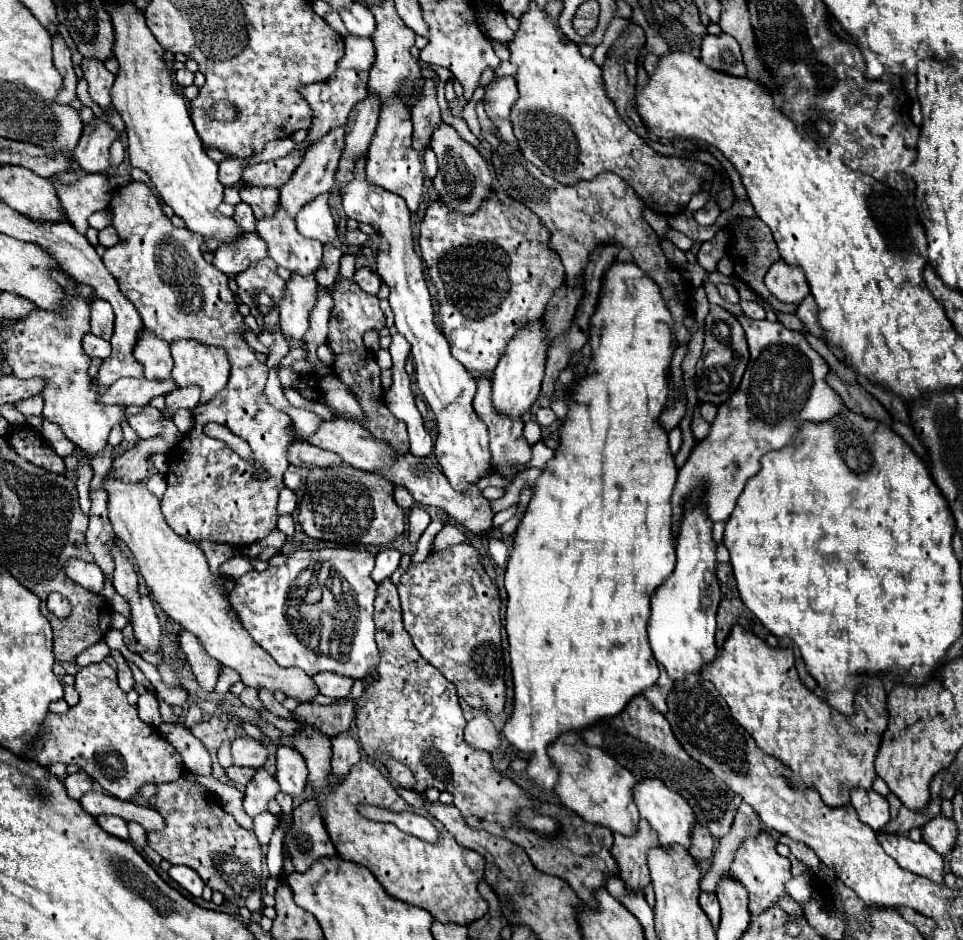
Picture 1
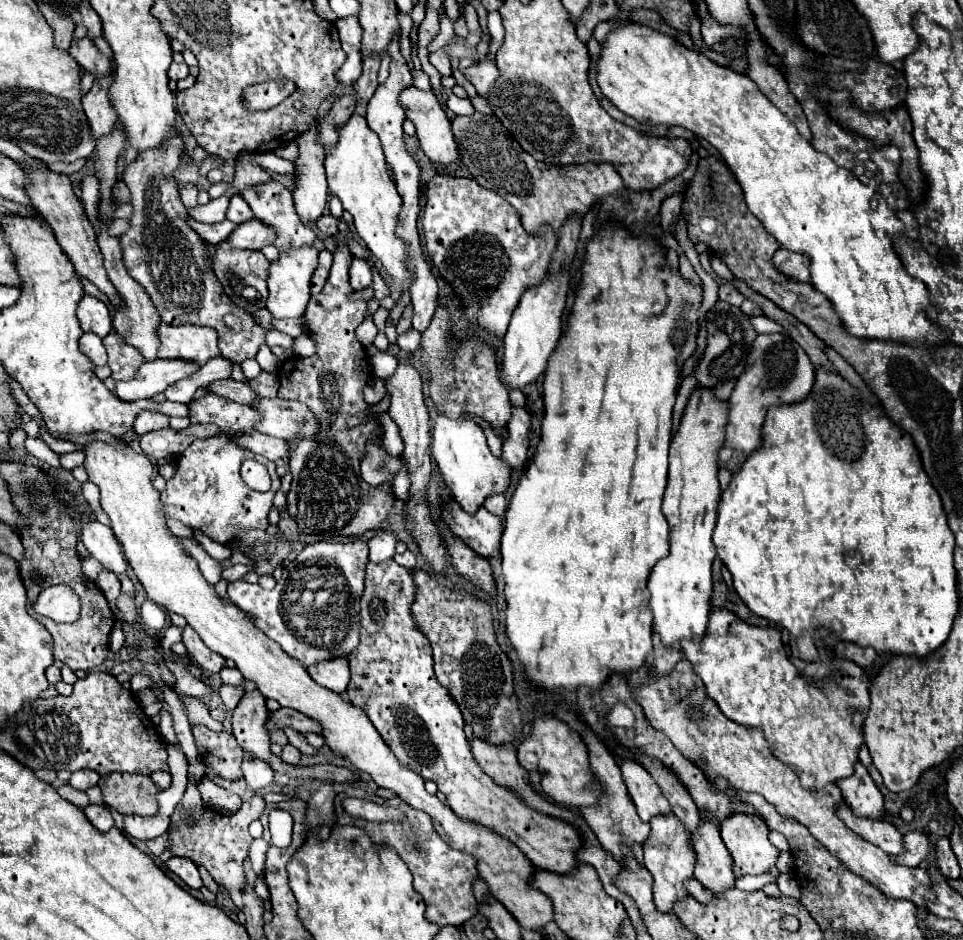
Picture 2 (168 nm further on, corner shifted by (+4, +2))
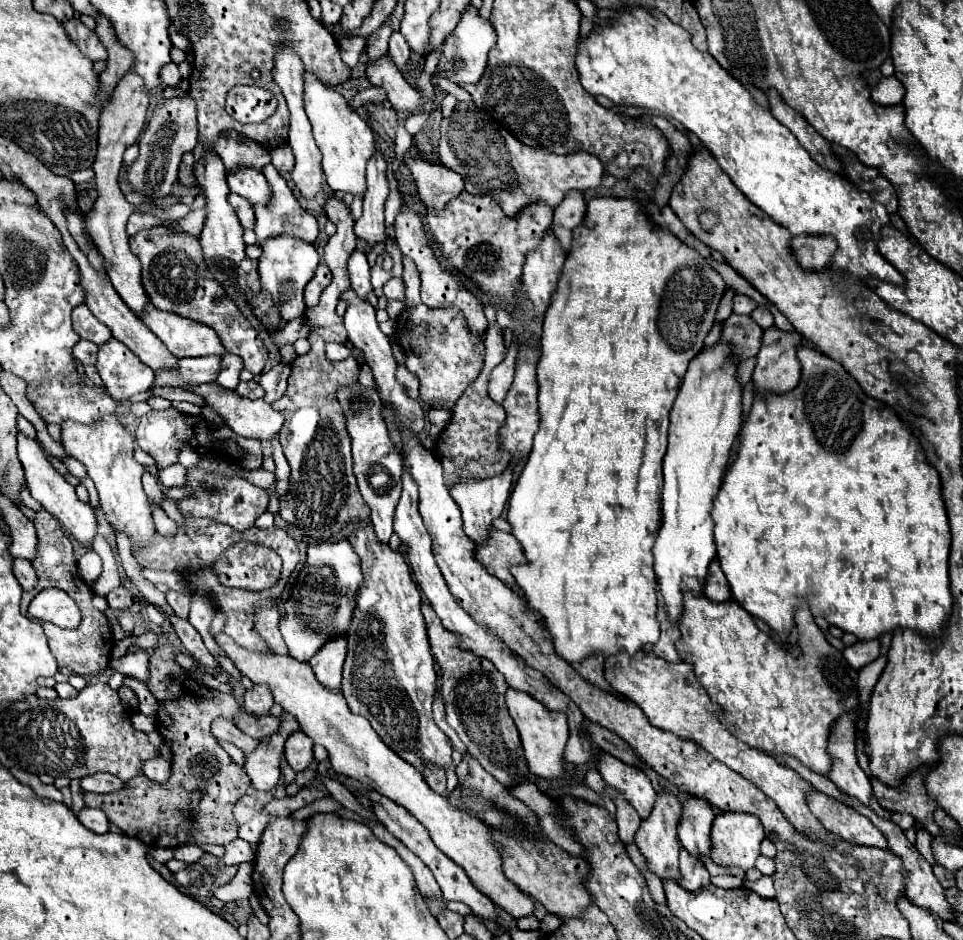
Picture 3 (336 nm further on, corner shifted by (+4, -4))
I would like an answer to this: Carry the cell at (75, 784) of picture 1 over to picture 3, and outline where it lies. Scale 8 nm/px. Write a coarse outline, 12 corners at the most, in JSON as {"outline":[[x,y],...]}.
{"outline":[[111,774],[81,778],[85,792],[111,792],[123,782]]}

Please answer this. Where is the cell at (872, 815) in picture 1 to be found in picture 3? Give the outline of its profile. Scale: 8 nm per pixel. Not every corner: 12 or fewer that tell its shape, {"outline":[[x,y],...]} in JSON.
{"outline":[[855,714],[831,732],[829,780],[869,806],[873,788],[855,758]]}

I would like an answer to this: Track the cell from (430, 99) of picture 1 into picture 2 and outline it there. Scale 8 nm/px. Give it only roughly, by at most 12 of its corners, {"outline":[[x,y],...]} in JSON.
{"outline":[[411,70],[413,86],[431,90],[429,76],[423,70]]}

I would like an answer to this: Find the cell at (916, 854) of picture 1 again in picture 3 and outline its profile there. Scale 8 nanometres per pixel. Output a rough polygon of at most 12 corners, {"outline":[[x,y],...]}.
{"outline":[[811,792],[809,810],[851,844],[889,848],[887,838],[851,806]]}

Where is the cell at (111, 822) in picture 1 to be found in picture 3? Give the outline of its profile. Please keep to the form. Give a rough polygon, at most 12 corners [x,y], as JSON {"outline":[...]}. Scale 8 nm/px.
{"outline":[[83,808],[79,822],[95,834],[109,832],[103,810]]}

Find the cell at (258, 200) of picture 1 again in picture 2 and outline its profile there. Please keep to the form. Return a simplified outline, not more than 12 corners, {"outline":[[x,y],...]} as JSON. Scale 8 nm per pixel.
{"outline":[[253,154],[235,160],[237,190],[271,180]]}

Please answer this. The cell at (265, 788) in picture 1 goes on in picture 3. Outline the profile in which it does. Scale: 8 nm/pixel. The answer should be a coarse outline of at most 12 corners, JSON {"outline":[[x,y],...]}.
{"outline":[[283,712],[275,738],[245,754],[245,772],[257,790],[279,782],[283,742],[299,730]]}

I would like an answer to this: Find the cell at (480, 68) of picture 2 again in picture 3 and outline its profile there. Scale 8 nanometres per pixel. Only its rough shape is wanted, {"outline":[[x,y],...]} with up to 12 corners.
{"outline":[[467,8],[443,48],[437,72],[477,84],[495,30]]}

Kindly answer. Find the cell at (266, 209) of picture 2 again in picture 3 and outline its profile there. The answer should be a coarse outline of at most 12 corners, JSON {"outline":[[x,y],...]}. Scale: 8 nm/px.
{"outline":[[251,168],[227,174],[229,190],[253,206],[267,206],[273,190]]}

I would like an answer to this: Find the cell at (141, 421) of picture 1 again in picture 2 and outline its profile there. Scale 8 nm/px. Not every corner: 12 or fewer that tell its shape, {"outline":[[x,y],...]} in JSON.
{"outline":[[143,410],[135,418],[139,436],[169,428],[169,416]]}

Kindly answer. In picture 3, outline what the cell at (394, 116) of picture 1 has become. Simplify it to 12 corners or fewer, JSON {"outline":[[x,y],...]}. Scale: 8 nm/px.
{"outline":[[401,32],[391,34],[387,56],[403,74],[411,58]]}

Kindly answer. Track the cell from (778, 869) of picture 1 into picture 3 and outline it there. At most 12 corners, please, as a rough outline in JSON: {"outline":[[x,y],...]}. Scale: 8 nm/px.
{"outline":[[719,812],[711,860],[747,872],[761,856],[753,814]]}

